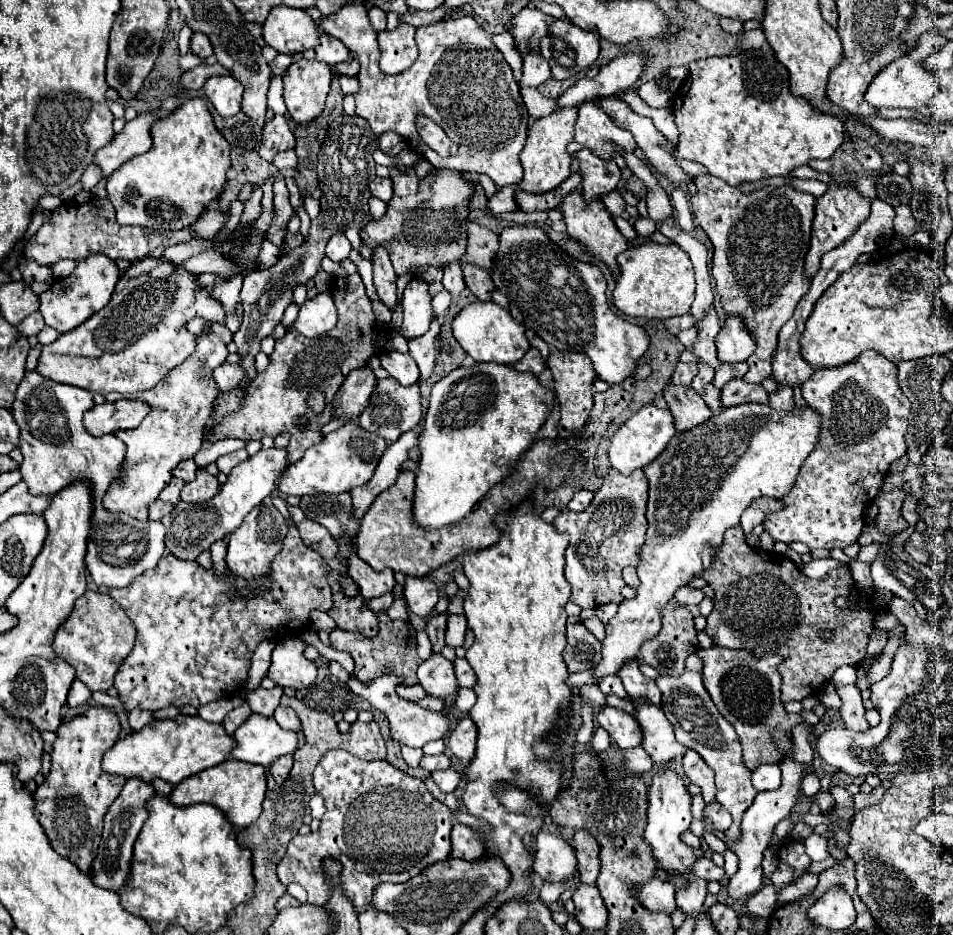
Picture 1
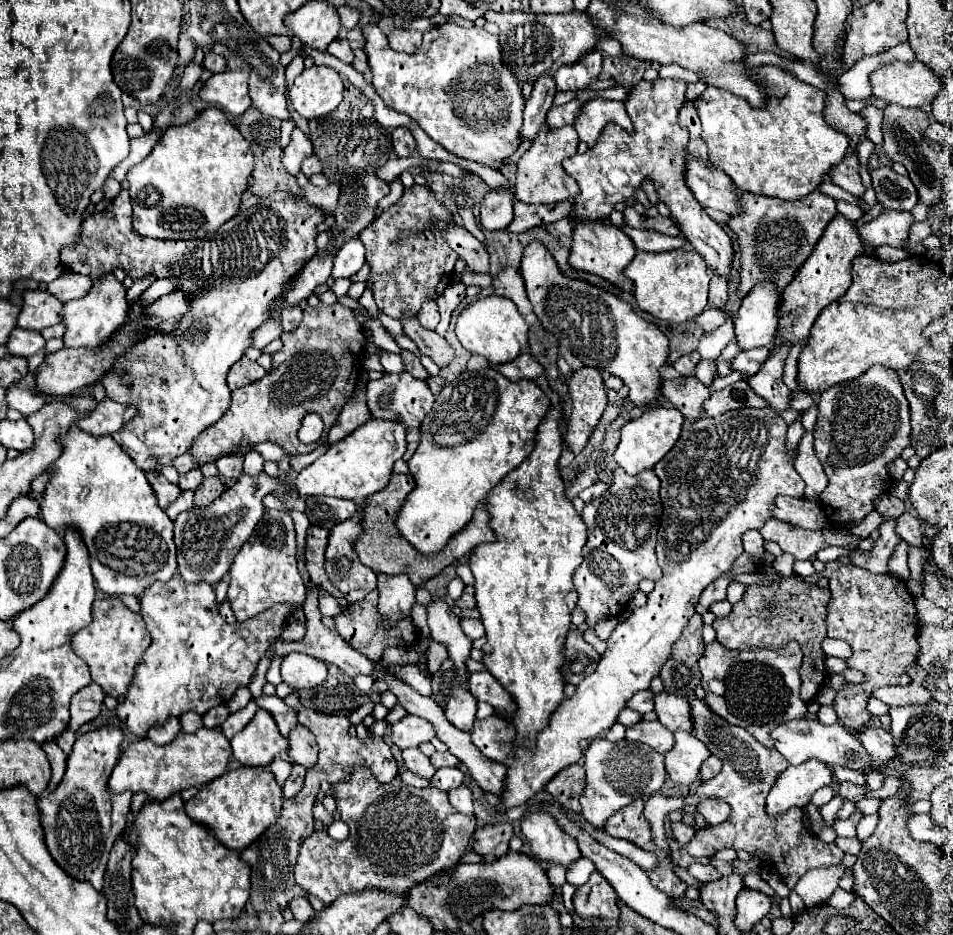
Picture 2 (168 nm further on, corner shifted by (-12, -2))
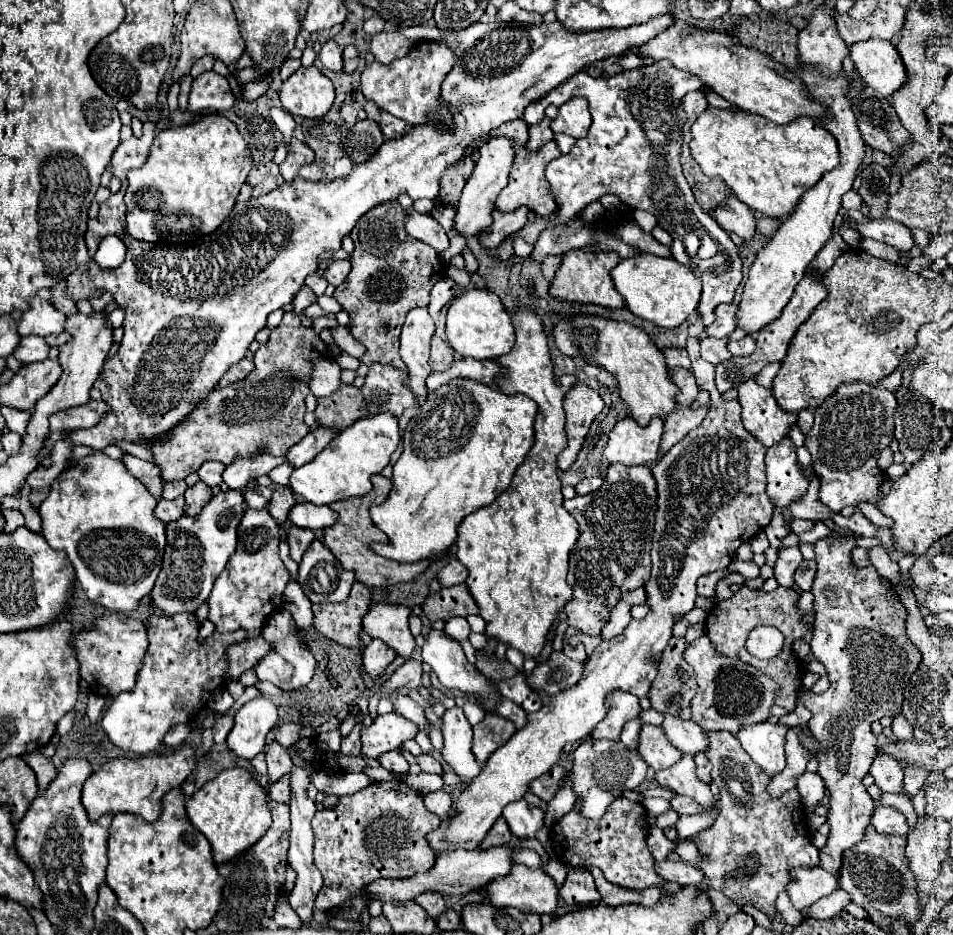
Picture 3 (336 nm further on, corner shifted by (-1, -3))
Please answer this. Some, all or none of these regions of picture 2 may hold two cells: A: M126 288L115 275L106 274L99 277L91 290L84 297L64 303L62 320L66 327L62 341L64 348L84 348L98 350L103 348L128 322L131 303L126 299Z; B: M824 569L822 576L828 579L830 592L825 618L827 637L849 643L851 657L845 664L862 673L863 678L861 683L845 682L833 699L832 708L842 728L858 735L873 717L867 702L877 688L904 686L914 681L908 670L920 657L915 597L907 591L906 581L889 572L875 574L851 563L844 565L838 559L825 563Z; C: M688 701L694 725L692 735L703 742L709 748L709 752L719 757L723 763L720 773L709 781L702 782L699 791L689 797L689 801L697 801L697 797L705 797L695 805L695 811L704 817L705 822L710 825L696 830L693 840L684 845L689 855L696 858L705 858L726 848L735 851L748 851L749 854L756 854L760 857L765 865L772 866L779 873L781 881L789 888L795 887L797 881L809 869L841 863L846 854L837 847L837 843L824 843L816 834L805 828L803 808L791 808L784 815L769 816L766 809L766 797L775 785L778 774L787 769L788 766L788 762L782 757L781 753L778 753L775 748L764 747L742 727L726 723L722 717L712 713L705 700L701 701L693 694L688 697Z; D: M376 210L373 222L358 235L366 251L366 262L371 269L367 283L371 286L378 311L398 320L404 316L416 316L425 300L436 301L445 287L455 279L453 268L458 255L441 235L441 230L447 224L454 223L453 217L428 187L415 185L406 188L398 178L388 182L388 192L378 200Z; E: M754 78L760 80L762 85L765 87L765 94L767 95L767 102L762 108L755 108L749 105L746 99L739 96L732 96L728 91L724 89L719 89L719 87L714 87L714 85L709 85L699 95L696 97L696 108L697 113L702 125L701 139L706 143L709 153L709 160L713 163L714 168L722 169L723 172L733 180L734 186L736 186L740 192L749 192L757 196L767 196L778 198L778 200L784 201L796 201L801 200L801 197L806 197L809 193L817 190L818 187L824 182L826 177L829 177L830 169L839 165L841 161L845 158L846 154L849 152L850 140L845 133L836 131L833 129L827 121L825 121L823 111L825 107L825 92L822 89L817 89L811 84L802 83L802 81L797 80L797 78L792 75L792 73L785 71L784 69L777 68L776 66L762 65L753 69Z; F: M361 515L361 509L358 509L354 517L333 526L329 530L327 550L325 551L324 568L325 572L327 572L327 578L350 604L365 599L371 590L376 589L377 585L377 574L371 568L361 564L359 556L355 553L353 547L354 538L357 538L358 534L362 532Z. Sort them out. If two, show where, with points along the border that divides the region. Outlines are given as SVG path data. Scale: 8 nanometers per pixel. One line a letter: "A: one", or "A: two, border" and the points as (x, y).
A: one
B: one
C: two, border (705, 798), (711, 796), (718, 797), (730, 807), (728, 816), (721, 823), (710, 826)
D: two, border (405, 187), (402, 195), (386, 209), (377, 211)
E: one
F: one

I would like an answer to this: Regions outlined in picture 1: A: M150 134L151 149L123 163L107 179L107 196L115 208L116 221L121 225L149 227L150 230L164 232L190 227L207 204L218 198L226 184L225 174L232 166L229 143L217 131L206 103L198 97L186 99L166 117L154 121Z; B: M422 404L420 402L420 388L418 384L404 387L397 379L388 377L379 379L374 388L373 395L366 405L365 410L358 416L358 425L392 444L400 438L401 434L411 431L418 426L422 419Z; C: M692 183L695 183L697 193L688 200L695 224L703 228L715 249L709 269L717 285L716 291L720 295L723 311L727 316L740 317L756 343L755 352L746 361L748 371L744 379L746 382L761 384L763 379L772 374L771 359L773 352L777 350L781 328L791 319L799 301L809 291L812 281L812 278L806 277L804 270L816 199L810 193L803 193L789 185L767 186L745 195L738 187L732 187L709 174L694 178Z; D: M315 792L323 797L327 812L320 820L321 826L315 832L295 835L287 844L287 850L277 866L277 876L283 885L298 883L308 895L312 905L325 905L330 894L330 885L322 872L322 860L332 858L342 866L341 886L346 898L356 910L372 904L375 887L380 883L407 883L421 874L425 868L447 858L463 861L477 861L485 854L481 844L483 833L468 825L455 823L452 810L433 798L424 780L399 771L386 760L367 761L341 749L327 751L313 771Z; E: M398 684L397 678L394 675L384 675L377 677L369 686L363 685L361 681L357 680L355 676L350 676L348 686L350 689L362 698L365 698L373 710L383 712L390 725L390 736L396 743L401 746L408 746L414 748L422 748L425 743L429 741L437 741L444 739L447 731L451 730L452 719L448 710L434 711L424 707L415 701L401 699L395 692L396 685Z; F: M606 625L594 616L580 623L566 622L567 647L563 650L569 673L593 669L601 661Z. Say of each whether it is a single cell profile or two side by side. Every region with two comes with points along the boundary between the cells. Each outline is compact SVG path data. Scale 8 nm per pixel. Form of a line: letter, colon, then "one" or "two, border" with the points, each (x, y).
A: one
B: one
C: one
D: two, border (454, 822), (449, 835), (449, 842), (451, 844), (449, 857)
E: one
F: two, border (581, 621), (591, 632), (601, 641)

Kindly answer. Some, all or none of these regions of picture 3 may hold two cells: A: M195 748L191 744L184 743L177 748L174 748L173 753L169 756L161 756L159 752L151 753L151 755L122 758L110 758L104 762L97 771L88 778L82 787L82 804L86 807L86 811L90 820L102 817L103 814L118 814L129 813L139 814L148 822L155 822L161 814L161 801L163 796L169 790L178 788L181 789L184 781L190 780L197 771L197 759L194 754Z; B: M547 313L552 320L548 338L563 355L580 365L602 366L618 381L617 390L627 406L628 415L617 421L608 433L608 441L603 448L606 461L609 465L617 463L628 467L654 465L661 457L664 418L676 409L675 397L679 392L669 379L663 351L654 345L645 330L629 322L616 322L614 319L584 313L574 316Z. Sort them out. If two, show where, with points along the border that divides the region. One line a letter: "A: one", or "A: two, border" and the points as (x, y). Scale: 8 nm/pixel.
A: one
B: two, border (628, 415), (640, 425), (646, 425), (653, 416), (661, 416), (663, 418)

